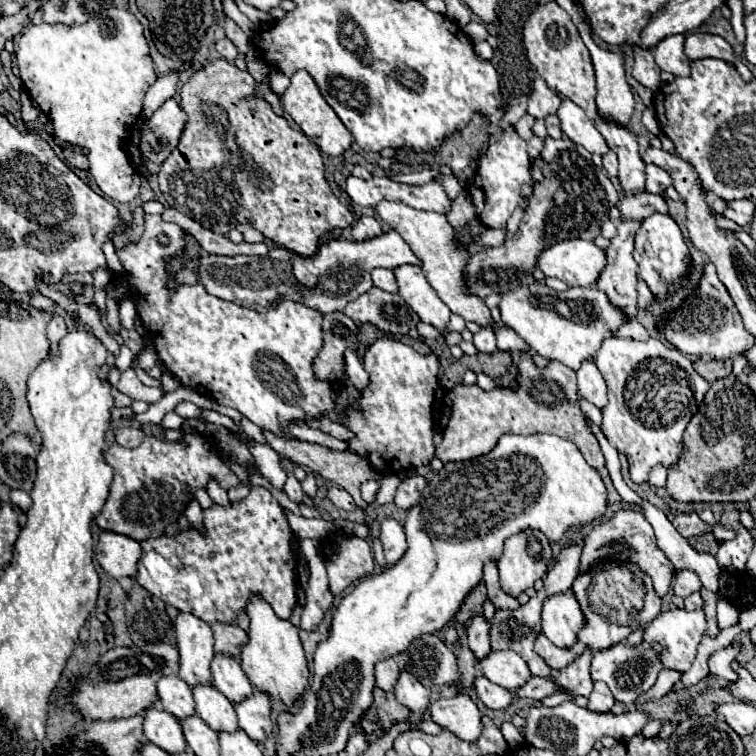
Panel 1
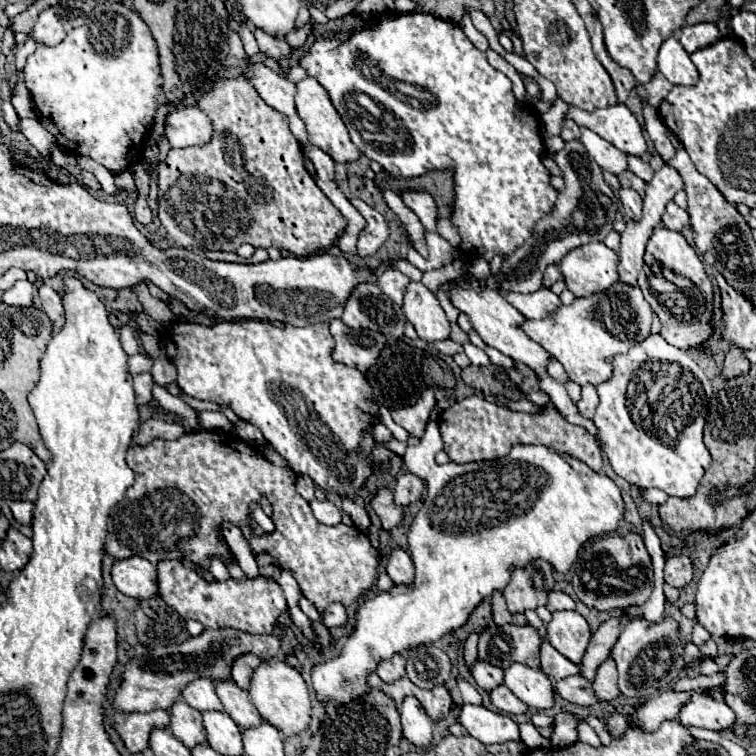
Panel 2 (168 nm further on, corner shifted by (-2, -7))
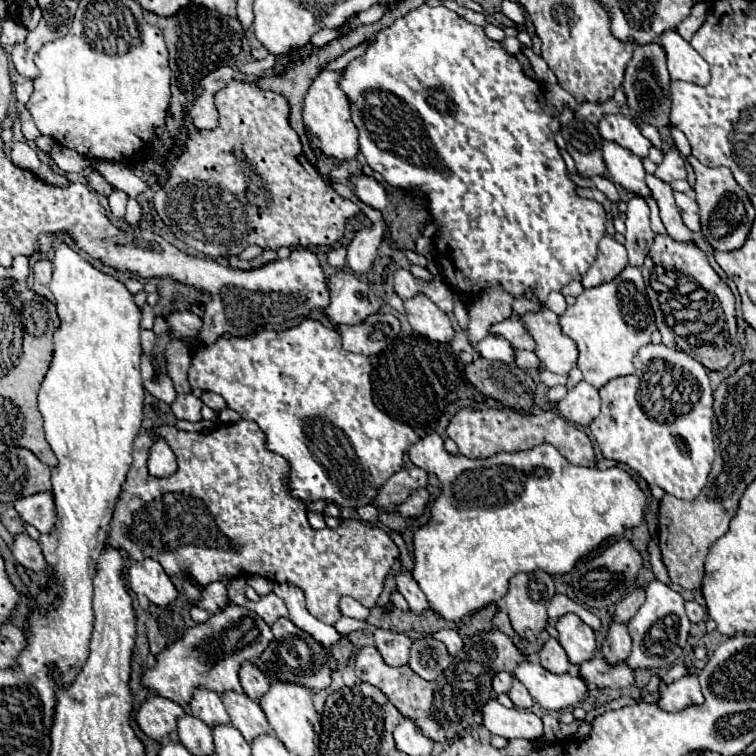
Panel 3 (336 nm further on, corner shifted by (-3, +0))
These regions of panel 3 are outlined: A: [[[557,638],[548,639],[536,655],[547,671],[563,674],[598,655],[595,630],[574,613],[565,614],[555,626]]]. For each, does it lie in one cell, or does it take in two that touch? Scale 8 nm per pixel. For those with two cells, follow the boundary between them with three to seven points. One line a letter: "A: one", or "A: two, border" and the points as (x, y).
A: two, border (556, 638), (565, 653), (573, 667)

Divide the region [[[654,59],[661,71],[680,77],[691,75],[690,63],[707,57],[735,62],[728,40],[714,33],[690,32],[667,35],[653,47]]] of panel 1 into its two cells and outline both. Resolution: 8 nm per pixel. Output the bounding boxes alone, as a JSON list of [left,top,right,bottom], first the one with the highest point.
[[684,32,735,62],[654,34,691,77]]

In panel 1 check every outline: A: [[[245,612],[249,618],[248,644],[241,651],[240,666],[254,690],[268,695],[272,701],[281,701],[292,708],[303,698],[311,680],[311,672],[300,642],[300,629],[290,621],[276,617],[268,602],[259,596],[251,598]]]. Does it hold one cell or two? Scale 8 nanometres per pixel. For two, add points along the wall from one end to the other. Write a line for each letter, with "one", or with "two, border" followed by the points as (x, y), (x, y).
A: one

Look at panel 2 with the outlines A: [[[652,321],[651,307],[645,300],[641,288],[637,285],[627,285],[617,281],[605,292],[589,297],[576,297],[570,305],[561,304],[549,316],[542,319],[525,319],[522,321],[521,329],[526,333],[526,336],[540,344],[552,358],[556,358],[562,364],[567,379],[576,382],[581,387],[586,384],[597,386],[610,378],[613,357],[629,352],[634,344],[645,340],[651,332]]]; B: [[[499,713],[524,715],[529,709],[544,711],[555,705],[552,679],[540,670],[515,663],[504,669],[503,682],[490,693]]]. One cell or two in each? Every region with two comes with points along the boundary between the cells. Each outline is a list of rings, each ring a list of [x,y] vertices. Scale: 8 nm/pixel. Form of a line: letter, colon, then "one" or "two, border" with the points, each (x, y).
A: one
B: two, border (501, 684), (505, 685), (529, 708)

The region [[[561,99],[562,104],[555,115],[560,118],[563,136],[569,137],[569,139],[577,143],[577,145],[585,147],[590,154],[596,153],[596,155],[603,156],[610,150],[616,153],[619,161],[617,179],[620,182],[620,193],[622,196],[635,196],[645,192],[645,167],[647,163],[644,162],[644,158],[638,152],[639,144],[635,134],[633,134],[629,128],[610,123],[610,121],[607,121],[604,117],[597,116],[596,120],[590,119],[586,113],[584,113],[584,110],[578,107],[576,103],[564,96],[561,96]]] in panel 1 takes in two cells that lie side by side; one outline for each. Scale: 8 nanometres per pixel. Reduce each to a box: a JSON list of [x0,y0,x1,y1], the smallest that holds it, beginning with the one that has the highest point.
[[555,96,610,156],[595,116,646,197]]

